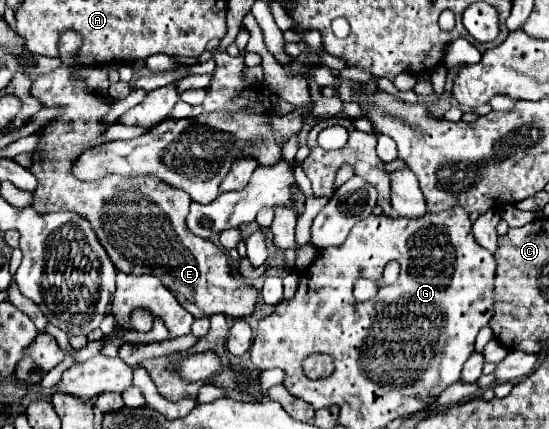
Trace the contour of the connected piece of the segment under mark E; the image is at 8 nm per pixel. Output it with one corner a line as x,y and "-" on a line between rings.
66,31
60,39
62,67
48,75
40,75
32,85
32,95
38,97
46,107
64,107
64,113
44,129
44,135
36,147
42,157
36,157
30,169
38,179
38,187
34,191
34,209
38,213
70,209
84,215
92,223
92,229
96,231
118,271
134,275
158,275
162,283
176,295
180,305
196,319
214,313
222,313
230,319
248,317
256,307
258,291
242,283
240,275
230,269
228,257
218,245
188,231
186,215
192,201
188,193
174,189
154,177
108,175
90,183
72,177
72,163
88,147
104,143
100,135
106,127
98,123
102,115
108,113
112,103
108,97
90,93
82,81
70,77
68,67
74,65
72,55
76,55
80,43
82,37
78,33

